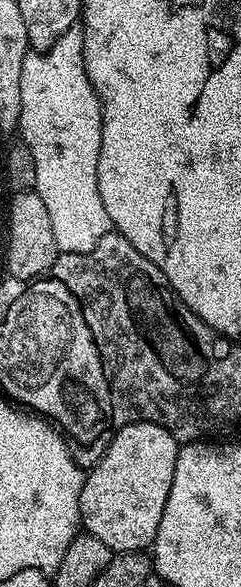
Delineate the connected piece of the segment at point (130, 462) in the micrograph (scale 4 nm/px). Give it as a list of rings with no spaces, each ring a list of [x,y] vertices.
[[[134,421],[117,430],[102,459],[83,478],[79,496],[82,528],[115,553],[134,553],[154,546],[180,448],[175,436],[157,423]]]

